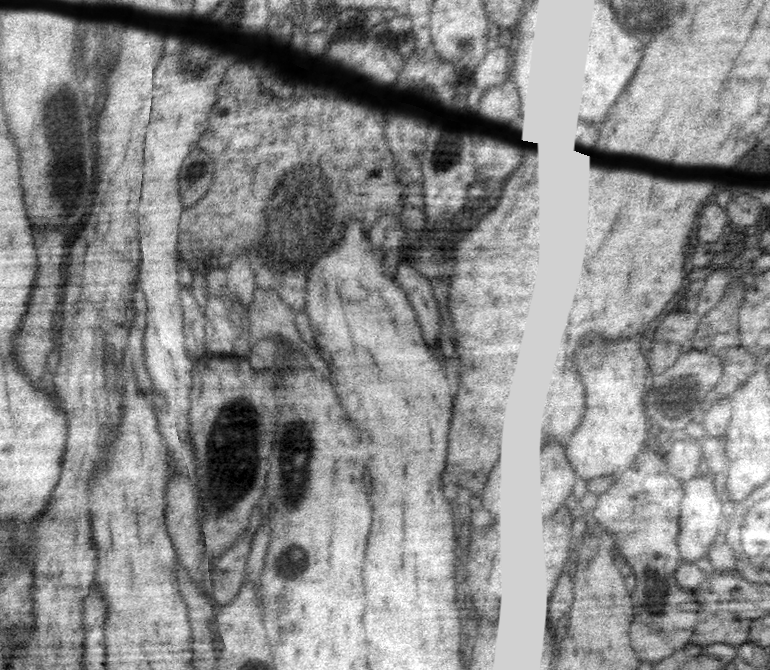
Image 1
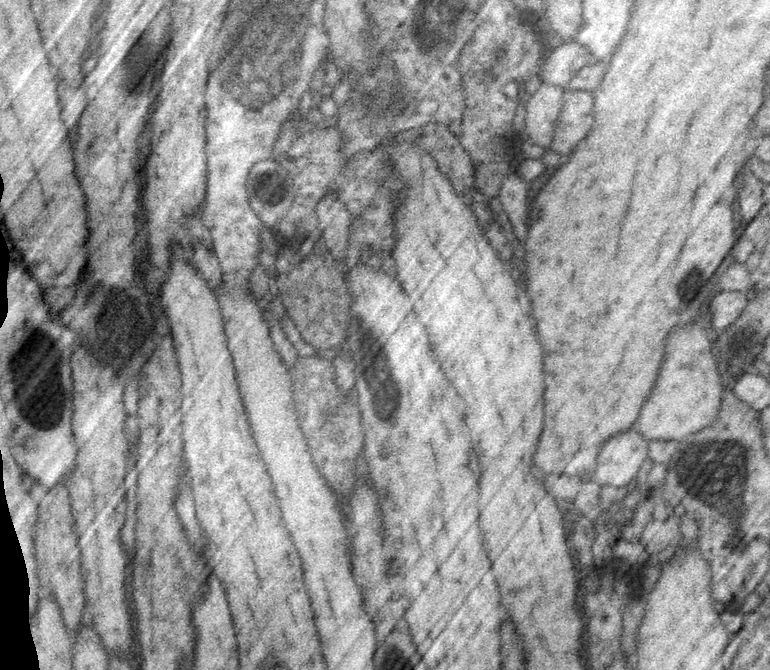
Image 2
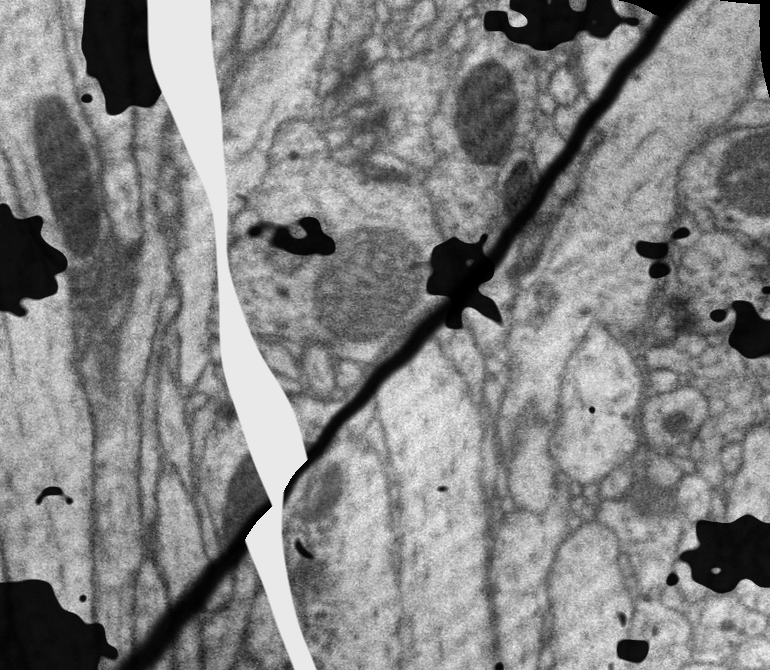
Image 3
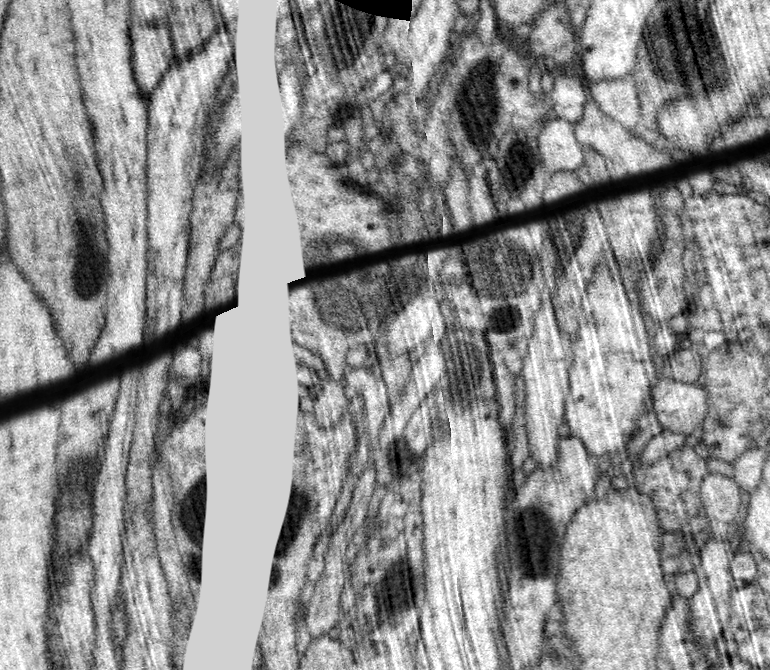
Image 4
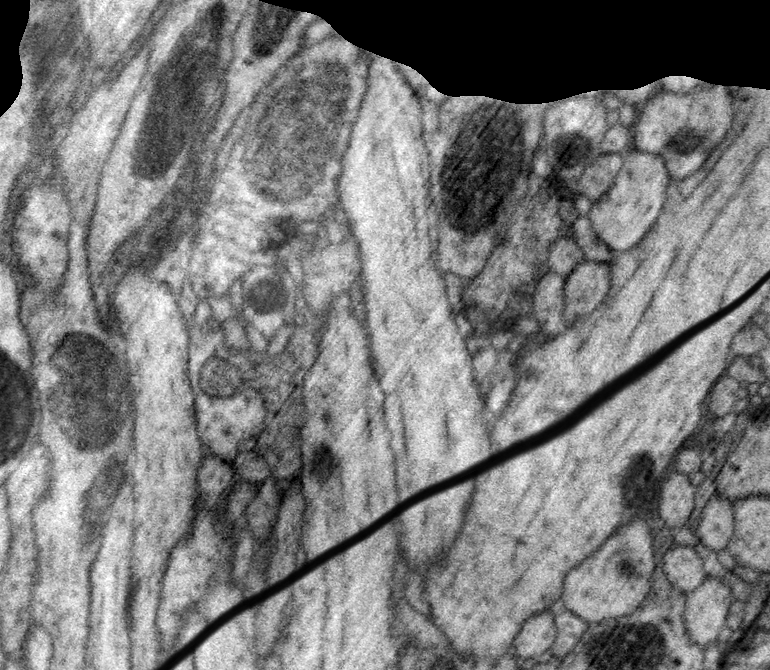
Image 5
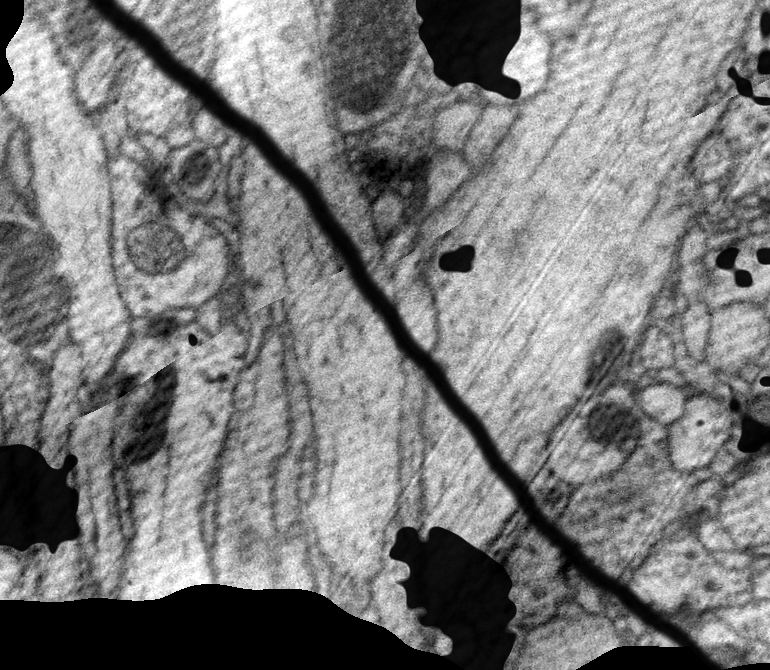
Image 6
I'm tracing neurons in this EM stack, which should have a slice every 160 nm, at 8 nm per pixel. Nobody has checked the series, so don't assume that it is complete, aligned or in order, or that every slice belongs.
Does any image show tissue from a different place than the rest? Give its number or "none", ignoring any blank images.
none

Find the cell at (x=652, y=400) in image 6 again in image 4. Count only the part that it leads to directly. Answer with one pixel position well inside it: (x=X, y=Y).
(x=722, y=496)

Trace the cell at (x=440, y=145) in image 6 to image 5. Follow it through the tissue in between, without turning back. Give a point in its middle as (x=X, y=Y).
(x=564, y=256)

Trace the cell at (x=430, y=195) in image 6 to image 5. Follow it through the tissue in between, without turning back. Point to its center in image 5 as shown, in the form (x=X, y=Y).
(x=549, y=297)

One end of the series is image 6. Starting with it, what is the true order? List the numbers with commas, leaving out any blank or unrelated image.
6, 5, 2, 1, 3, 4

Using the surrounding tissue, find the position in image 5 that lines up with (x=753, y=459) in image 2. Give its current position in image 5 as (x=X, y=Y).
(x=666, y=647)

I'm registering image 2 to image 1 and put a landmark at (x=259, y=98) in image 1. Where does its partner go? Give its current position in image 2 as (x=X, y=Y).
(x=327, y=115)

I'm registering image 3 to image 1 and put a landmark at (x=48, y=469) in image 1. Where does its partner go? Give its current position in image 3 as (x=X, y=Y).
(x=72, y=482)

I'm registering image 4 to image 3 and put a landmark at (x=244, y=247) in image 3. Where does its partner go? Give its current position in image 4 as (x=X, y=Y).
(x=215, y=277)

